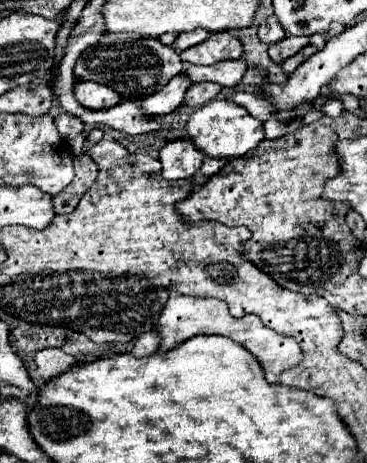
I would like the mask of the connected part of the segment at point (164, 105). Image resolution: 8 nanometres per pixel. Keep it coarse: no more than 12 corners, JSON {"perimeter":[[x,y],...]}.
{"perimeter":[[185,71],[147,97],[143,113],[167,115],[183,103],[191,85]]}

